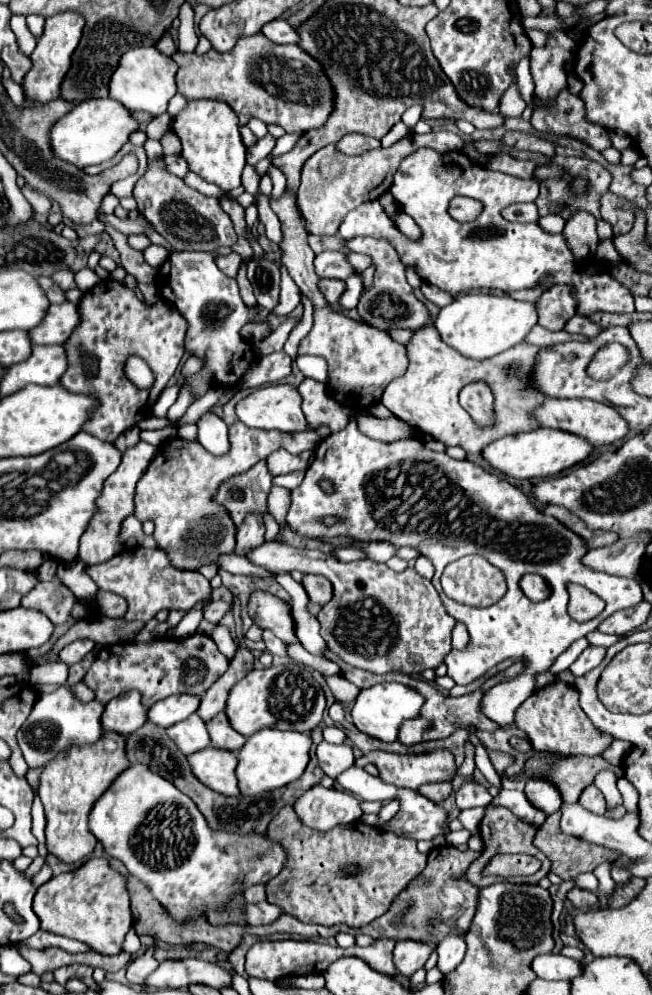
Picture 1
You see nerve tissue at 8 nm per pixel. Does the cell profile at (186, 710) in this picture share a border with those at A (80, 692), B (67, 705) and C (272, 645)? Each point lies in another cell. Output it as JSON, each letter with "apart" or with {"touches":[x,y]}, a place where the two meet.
{"A":"apart","B":"apart","C":"apart"}

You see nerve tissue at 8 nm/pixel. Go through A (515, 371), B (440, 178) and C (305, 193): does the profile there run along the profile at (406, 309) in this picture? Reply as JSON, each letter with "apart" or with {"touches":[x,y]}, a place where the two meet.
{"A":{"touches":[421,327]},"B":{"touches":[381,239]},"C":{"touches":[347,246]}}

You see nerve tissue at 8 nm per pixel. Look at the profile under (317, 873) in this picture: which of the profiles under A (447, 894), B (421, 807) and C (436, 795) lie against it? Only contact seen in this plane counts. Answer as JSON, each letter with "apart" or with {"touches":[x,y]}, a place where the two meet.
{"A":{"touches":[394,898]},"B":{"touches":[388,831]},"C":"apart"}

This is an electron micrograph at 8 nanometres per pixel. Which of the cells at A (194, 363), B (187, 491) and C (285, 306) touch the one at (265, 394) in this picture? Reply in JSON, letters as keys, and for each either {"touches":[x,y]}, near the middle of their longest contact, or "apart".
{"A":"apart","B":{"touches":[270,429]},"C":"apart"}

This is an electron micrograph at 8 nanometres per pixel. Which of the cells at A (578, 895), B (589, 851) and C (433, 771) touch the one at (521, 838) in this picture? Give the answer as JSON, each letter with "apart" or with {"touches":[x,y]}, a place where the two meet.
{"A":"apart","B":{"touches":[541,850]},"C":"apart"}

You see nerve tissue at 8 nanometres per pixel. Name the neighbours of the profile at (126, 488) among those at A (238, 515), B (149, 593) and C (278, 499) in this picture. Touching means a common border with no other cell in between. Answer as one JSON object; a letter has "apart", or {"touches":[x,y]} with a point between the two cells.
{"A":"apart","B":{"touches":[106,560]},"C":"apart"}

